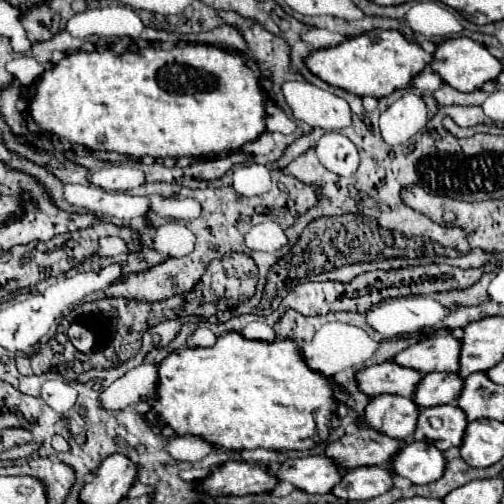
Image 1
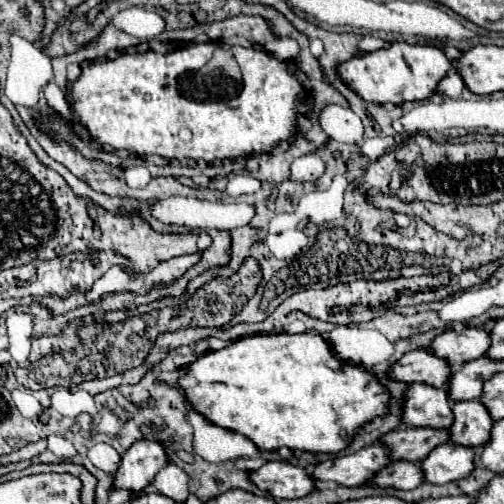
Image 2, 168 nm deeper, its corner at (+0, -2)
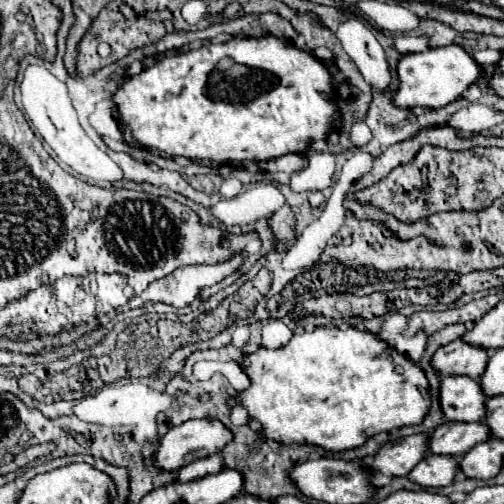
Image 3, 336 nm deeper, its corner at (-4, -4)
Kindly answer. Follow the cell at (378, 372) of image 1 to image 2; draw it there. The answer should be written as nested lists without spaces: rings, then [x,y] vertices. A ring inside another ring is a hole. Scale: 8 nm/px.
[[[416,349],[402,355],[388,371],[388,379],[402,383],[426,383],[436,389],[444,389],[450,377],[450,365],[444,359],[434,357],[428,349]]]

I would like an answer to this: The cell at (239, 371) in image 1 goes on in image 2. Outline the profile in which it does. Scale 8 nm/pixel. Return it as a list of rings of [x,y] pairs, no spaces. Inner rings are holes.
[[[318,333],[248,335],[220,351],[198,355],[182,369],[184,375],[178,379],[178,387],[184,391],[192,409],[208,423],[248,437],[260,451],[288,447],[310,453],[338,453],[352,441],[356,427],[386,413],[390,399],[384,387],[368,371],[348,367],[344,361],[336,359],[330,345]]]

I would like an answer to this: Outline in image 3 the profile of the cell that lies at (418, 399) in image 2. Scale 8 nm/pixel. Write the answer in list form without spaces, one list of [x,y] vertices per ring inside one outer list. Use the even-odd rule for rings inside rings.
[[[466,375],[442,377],[440,403],[444,417],[450,421],[472,421],[486,417],[486,395],[482,385]]]

